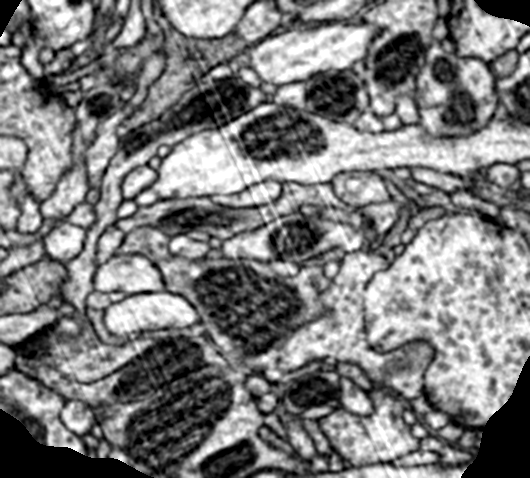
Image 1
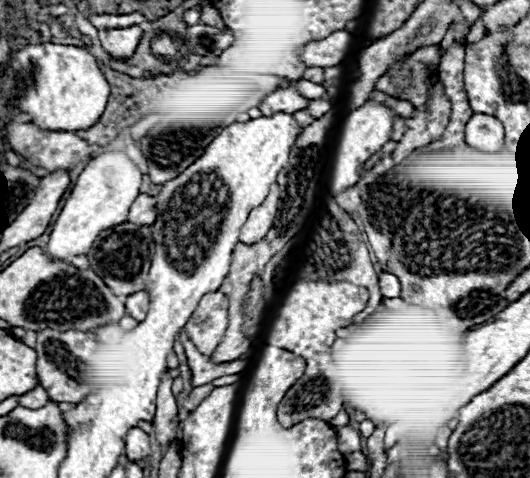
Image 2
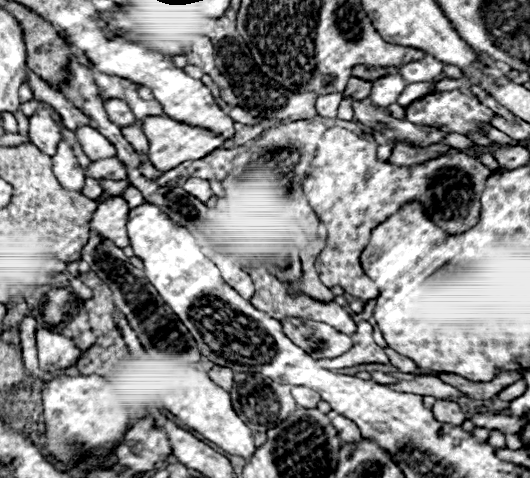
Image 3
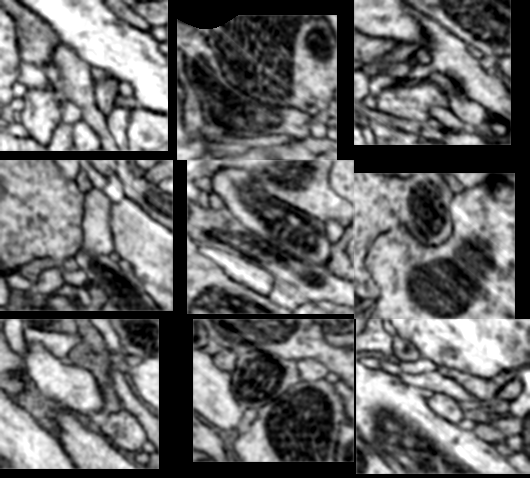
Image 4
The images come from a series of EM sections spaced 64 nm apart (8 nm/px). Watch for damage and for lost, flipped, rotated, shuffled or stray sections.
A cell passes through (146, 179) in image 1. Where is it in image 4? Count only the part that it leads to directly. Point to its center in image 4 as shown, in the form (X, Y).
(96, 227)

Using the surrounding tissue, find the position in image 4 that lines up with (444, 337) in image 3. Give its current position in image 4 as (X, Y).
(445, 326)

